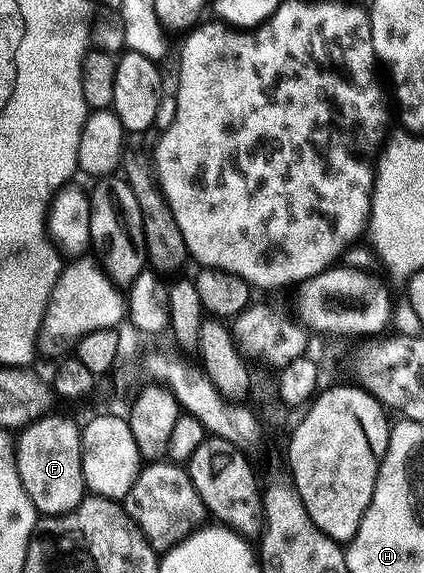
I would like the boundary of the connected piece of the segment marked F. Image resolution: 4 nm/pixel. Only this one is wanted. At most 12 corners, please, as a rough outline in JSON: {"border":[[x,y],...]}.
{"border":[[49,413],[19,432],[18,477],[41,516],[86,497],[81,424]]}

